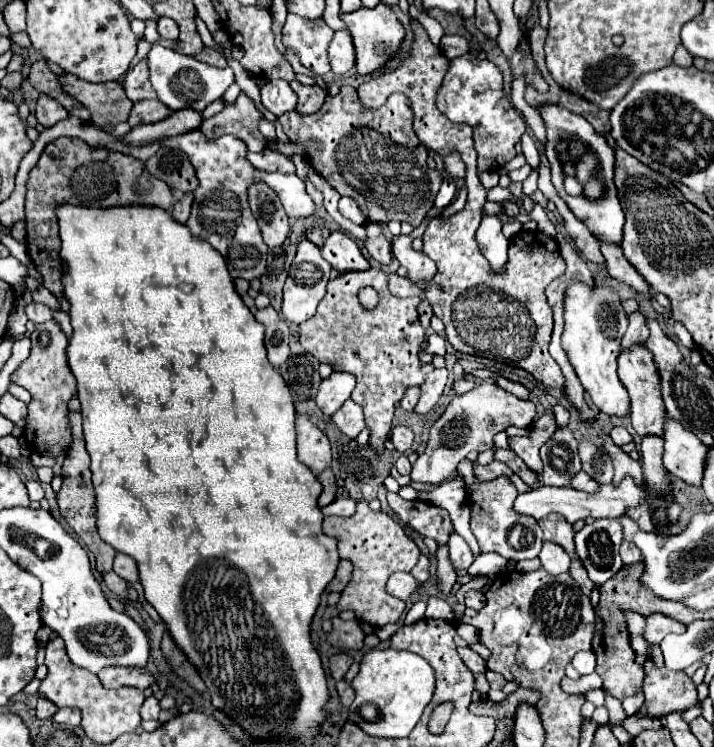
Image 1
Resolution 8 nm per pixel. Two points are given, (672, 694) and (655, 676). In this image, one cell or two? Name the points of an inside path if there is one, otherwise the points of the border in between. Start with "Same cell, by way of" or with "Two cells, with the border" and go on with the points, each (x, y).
Same cell, by way of (662, 689)

